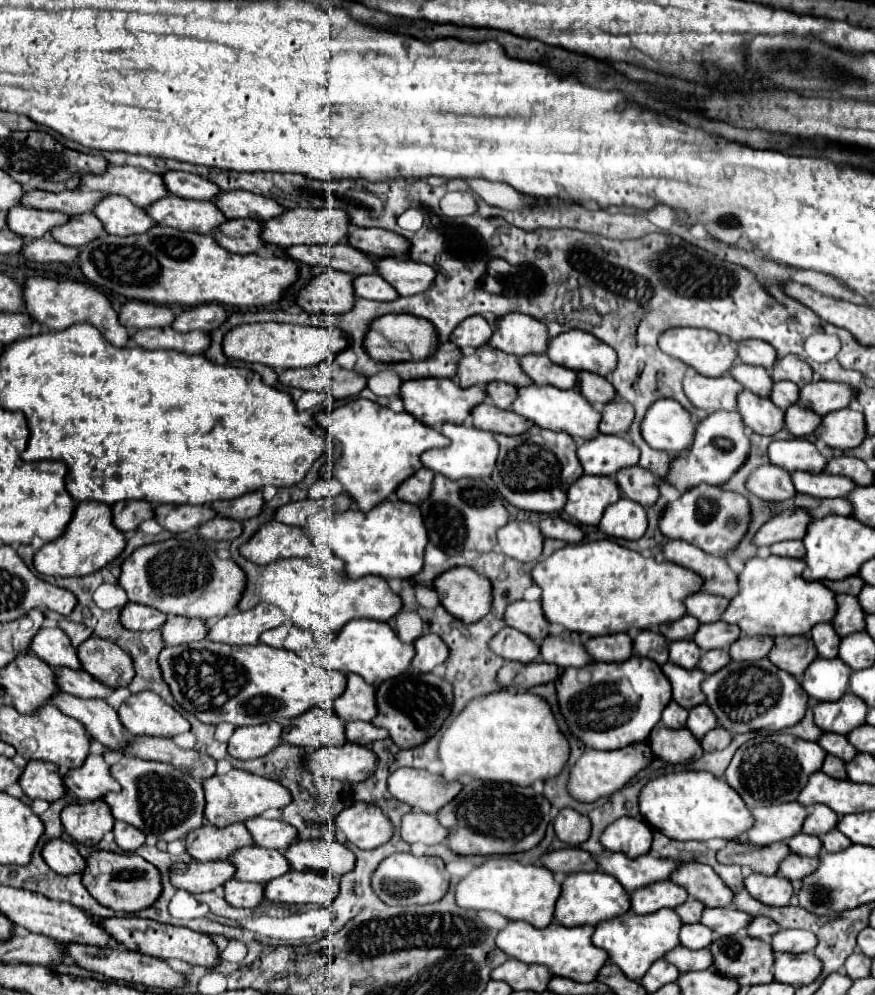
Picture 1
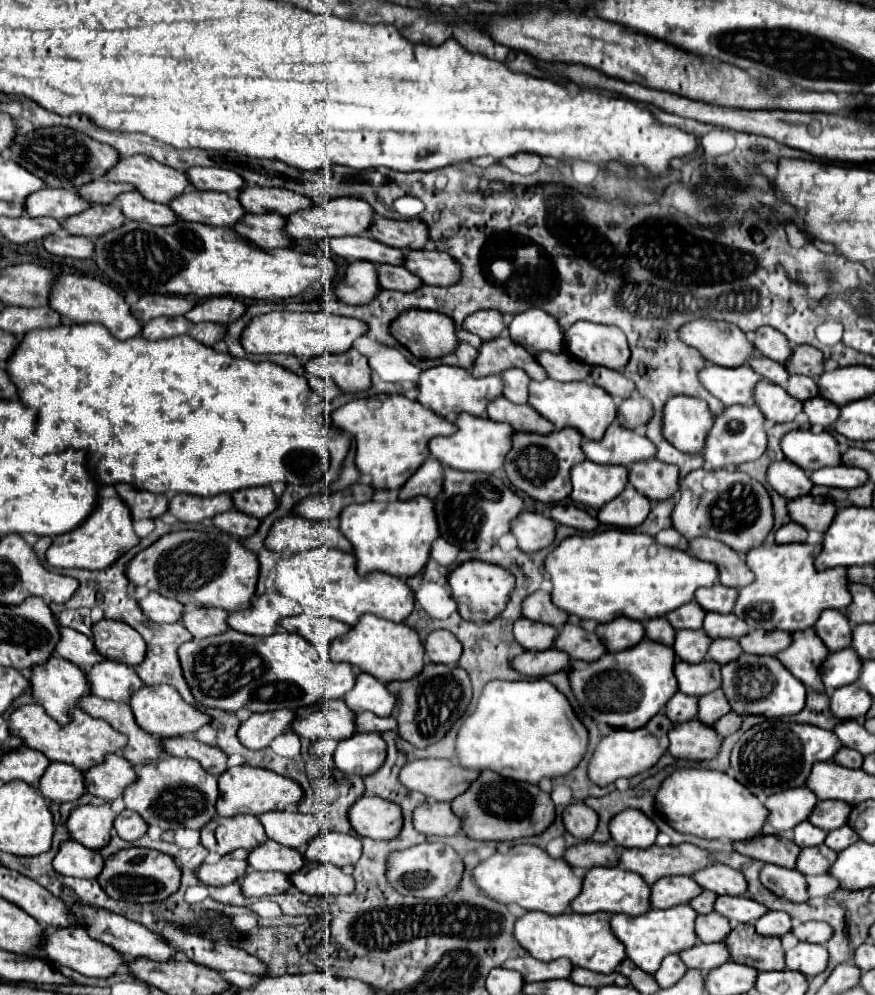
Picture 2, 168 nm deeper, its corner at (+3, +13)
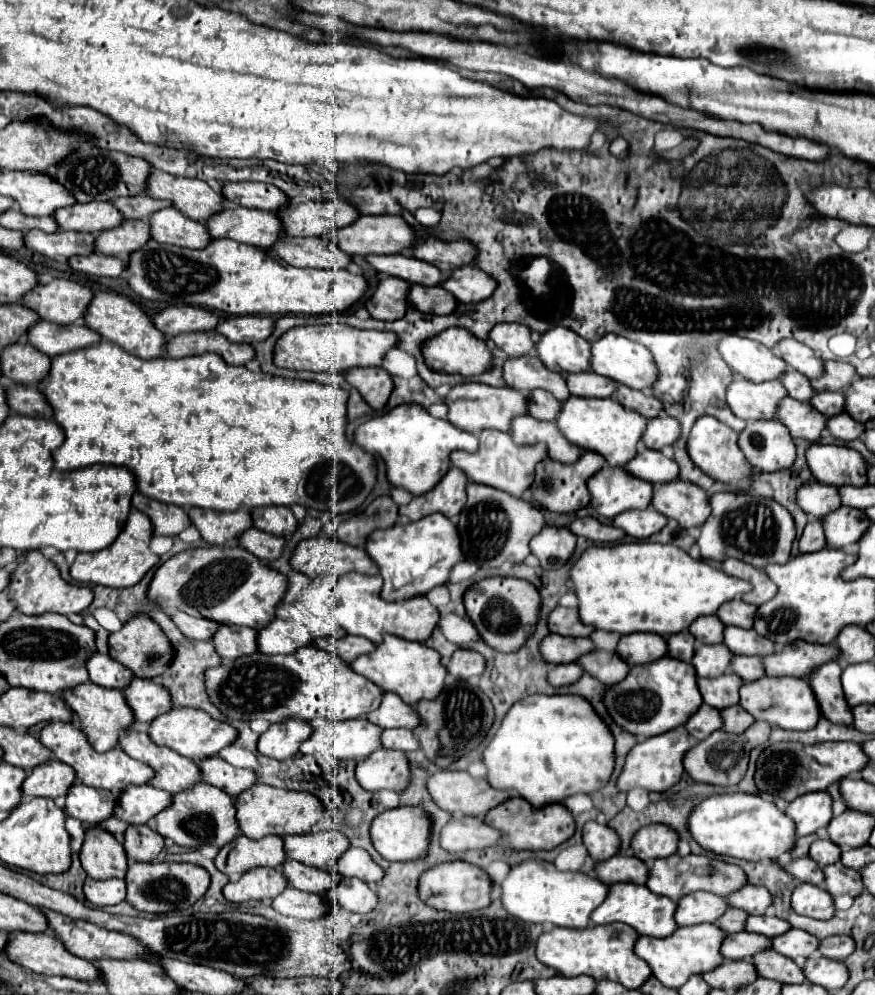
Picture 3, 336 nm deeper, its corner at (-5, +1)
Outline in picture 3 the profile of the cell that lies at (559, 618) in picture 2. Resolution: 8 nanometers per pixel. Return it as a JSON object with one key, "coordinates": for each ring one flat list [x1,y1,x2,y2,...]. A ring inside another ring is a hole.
{"coordinates":[[557,606,549,614,547,628,549,628,549,632,571,634,571,636,589,636,595,630,593,626,587,626,579,620,577,608,563,608,563,606]]}

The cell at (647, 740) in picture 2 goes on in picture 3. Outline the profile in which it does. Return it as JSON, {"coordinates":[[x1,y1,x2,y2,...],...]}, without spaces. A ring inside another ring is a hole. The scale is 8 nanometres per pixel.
{"coordinates":[[679,726,675,730,669,730,665,734,653,736,649,740,637,742,625,758,625,766,617,778,617,790,619,792,629,792,633,788,643,788,643,790,653,790,653,792,665,792,669,790,675,782,679,782,681,774,683,774,683,754,693,748,697,744,695,738,691,738,691,734]]}

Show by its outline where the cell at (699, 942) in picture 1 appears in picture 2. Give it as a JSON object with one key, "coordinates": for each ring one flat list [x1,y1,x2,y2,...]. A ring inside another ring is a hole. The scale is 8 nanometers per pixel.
{"coordinates":[[717,912,697,918,697,936,701,942,723,942,729,936,729,932,729,920]]}

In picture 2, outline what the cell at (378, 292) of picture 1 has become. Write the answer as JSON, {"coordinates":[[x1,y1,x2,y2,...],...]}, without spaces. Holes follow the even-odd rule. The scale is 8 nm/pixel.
{"coordinates":[[379,266,379,282,381,288,399,290,399,292,413,292,423,286,421,278,409,274,405,266]]}

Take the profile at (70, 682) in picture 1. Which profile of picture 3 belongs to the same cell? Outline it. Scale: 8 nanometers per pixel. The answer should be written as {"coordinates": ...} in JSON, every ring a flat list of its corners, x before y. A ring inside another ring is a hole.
{"coordinates":[[133,678,133,682,123,690,129,708,133,710,135,724,139,731,147,732,153,718,173,708,171,696,163,686,157,686,151,680]]}

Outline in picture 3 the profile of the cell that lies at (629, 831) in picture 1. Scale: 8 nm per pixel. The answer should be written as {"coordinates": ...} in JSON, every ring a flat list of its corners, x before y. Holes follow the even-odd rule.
{"coordinates":[[645,826,641,828,631,842,635,856,643,862,651,862,657,858,667,858,675,854,679,836,669,826]]}

